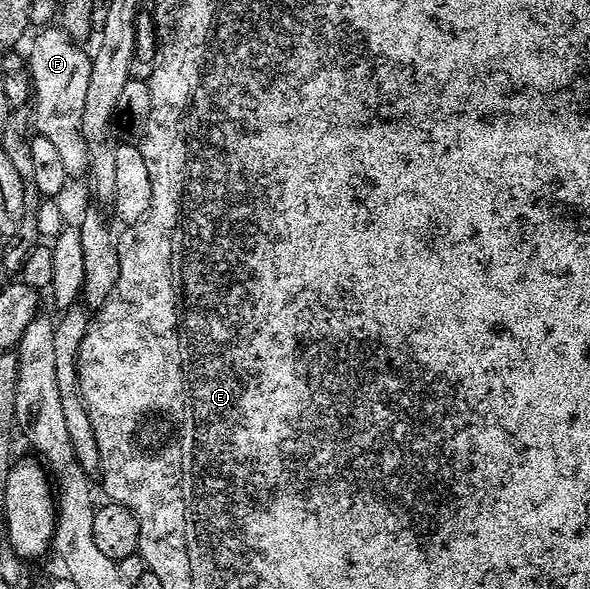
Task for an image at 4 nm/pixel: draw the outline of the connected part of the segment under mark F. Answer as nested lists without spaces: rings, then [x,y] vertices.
[[[52,25],[32,41],[31,55],[29,54],[33,84],[33,127],[37,134],[53,144],[61,162],[65,164],[68,177],[86,176],[89,165],[85,137],[81,137],[81,116],[89,90],[91,55],[79,47],[82,46],[76,40],[69,38],[58,26]]]

